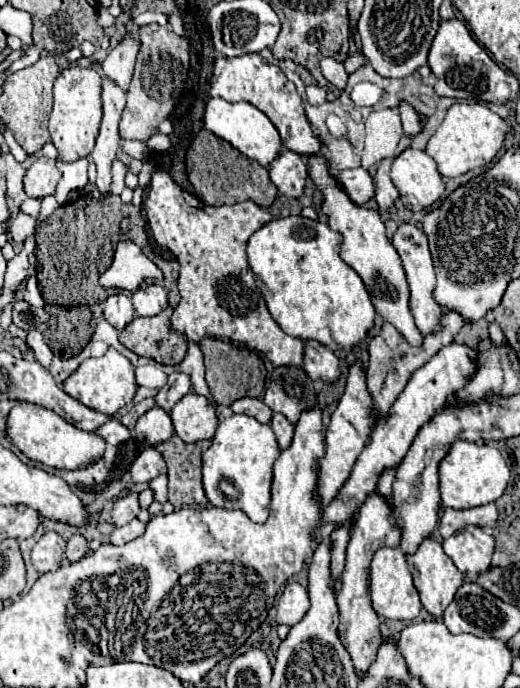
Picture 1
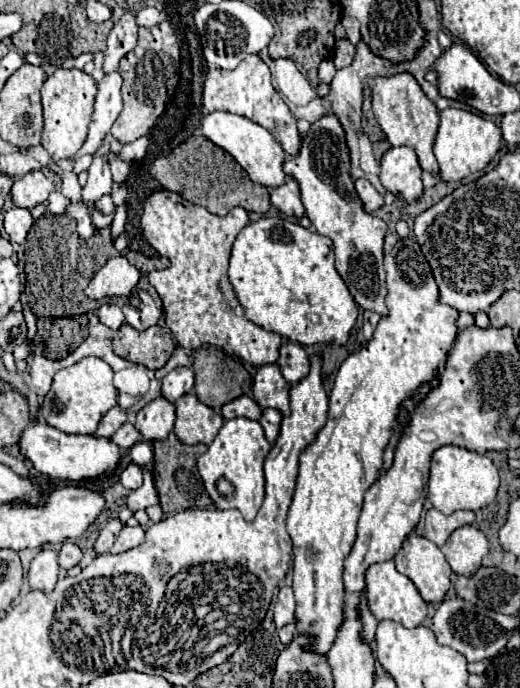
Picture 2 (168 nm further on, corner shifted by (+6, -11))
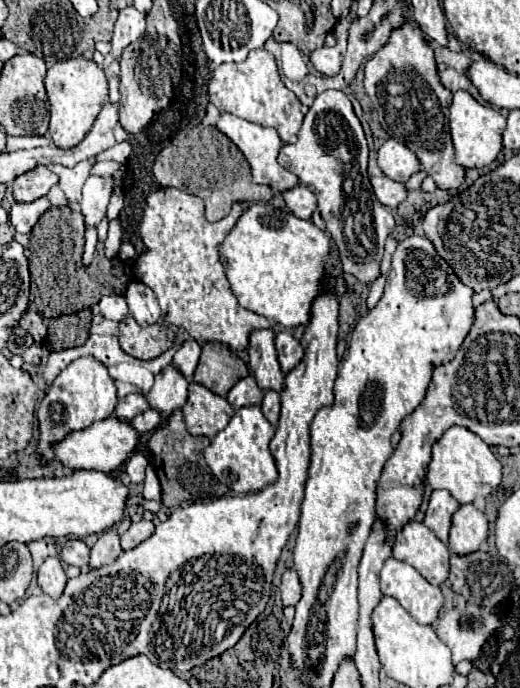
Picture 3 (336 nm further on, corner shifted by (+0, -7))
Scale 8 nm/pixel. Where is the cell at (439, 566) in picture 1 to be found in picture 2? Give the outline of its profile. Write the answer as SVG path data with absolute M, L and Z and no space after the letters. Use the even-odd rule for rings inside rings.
M411 534L393 558L401 574L405 574L427 604L437 604L445 598L451 586L451 568L443 552L427 538Z

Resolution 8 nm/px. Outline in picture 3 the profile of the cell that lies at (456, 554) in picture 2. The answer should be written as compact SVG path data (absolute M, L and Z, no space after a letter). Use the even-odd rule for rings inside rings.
M461 504L451 520L449 550L455 554L469 554L479 550L487 540L487 518L473 504Z

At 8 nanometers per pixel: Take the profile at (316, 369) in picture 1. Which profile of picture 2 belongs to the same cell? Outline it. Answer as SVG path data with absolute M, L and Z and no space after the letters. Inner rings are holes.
M287 342L281 346L281 358L277 364L279 364L285 380L291 384L297 384L309 374L311 358L307 356L307 352L303 350L301 344Z

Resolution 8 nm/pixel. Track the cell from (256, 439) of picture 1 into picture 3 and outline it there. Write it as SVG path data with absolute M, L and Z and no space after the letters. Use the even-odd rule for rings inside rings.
M257 404L243 406L233 414L229 424L203 450L205 462L209 464L211 472L233 492L237 494L259 492L277 480L275 460L269 452L269 440L273 438L273 434L275 434L275 426L263 416Z

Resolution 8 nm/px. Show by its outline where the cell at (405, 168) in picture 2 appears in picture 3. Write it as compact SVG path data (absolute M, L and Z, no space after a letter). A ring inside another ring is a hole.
M389 138L377 152L377 162L379 168L383 170L385 176L397 182L407 182L413 172L421 168L417 156L397 140Z

